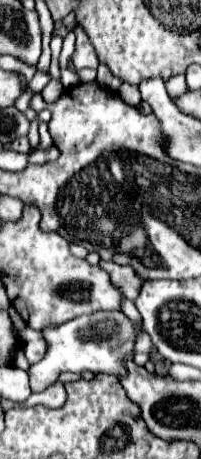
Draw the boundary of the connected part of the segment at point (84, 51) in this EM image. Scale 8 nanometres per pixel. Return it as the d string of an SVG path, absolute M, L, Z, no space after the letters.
M79 27L79 29L75 29L75 35L77 35L77 45L75 45L75 53L71 57L74 68L79 70L82 68L97 67L99 61L97 55L95 55L95 49L93 49L89 37L87 37L87 33Z

